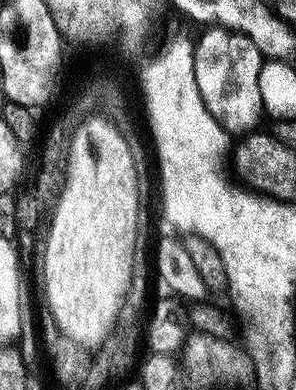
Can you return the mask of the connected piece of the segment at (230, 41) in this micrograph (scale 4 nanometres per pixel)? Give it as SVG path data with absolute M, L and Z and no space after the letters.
M209 27L208 32L194 44L194 78L198 82L198 94L206 110L223 128L229 137L247 137L257 131L260 116L265 115L260 97L260 70L262 57L258 46L248 36L227 28Z

